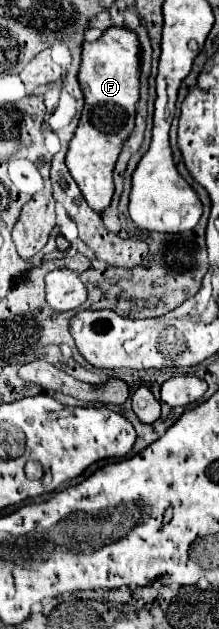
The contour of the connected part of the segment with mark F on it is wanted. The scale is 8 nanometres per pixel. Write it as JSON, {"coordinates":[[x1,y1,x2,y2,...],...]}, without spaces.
{"coordinates":[[111,26,101,38,81,46,81,66,77,74,85,106,79,126,69,142,67,168,83,198,95,212,103,212,113,196,113,168,123,142,135,126,135,104,139,100,139,40,137,34]]}

